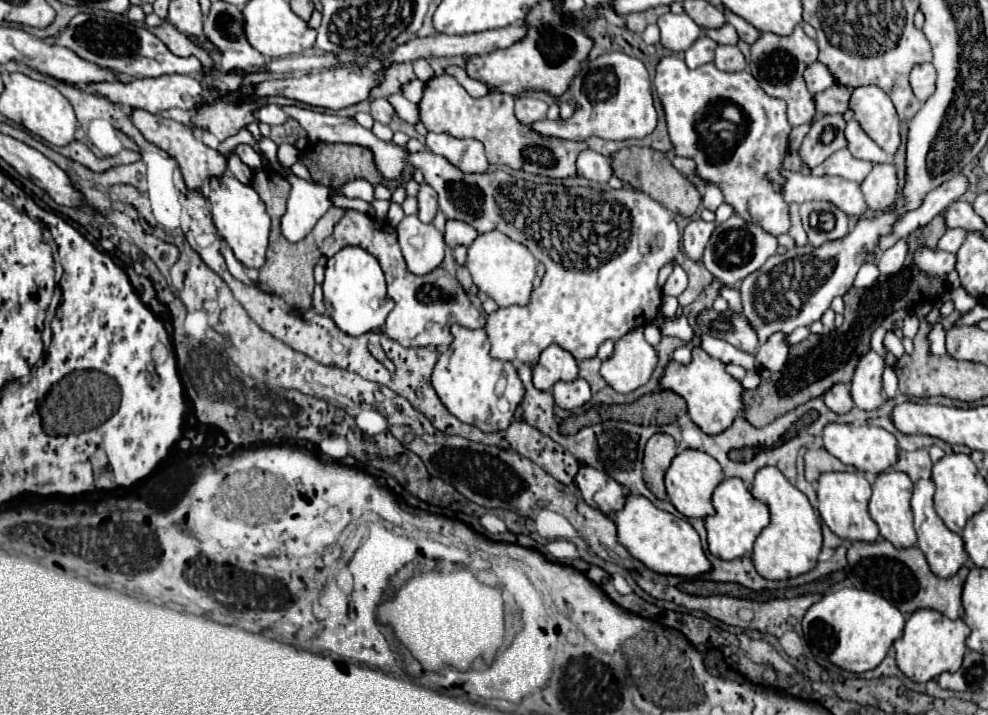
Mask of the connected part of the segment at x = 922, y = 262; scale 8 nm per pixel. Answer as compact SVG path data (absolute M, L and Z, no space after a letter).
M918 246L914 250L912 262L922 274L928 274L928 276L936 278L936 276L946 276L954 270L956 254L950 254L950 252L938 250L938 248L934 250L930 246Z

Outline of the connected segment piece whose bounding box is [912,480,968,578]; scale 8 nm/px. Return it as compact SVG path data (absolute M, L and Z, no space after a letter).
M918 480L914 484L914 494L912 494L912 512L914 512L914 530L918 534L918 548L924 552L924 556L936 576L950 578L960 570L960 566L966 564L968 554L964 552L962 536L950 532L944 526L944 522L940 520L940 516L936 514L934 506L932 506L932 500L934 500L934 482L932 480Z

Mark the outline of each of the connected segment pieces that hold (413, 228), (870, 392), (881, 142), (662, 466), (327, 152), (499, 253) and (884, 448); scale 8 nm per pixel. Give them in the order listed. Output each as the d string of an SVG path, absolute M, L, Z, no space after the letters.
M406 216L396 226L398 242L412 274L424 276L440 266L444 258L444 236L434 224L424 224L418 216Z
M870 350L860 358L852 378L852 388L850 388L854 404L860 410L876 410L884 404L884 398L882 398L884 366L886 366L884 360L874 350Z
M862 86L862 88L856 88L856 90L852 92L850 108L854 110L856 120L862 124L864 132L866 132L888 156L894 156L896 150L900 148L900 118L898 118L898 112L896 112L890 96L888 96L884 90L880 90L878 86Z
M654 434L644 450L644 480L650 492L666 500L666 490L664 490L664 474L676 456L676 444L670 434Z
M316 142L316 144L310 144L308 148L302 150L302 156L300 160L306 164L306 168L310 170L312 178L324 186L332 186L332 188L340 188L344 182L348 180L354 180L354 178L364 178L368 180L370 184L384 184L386 188L390 190L396 190L400 184L404 184L408 178L410 178L410 172L406 172L404 180L396 180L396 182L390 182L386 178L382 178L376 170L376 164L374 164L374 158L372 158L372 152L368 148L362 148L362 146L350 146L350 144L328 144L328 142Z
M492 230L486 234L480 234L468 248L468 260L466 268L472 274L474 284L480 292L484 292L488 298L492 298L498 306L524 306L530 300L530 294L534 290L532 282L536 278L536 258L532 252L520 244L508 238L506 234Z
M830 422L824 426L822 430L822 444L824 450L832 456L836 456L842 464L850 464L854 468L858 468L860 472L870 472L870 474L878 474L886 468L890 468L896 460L898 460L898 446L896 446L896 438L886 432L884 428L878 426L870 426L870 424L840 424L840 422Z

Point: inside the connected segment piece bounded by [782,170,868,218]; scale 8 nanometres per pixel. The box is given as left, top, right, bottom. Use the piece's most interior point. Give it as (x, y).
(846, 195)

